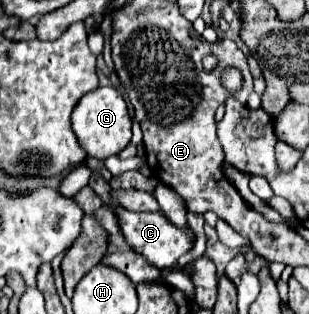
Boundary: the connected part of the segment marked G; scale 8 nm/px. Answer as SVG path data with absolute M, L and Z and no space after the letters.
M99 86L93 92L85 94L73 110L71 116L73 132L79 138L79 144L85 148L87 156L105 160L119 154L131 140L131 118L123 96L113 86Z

